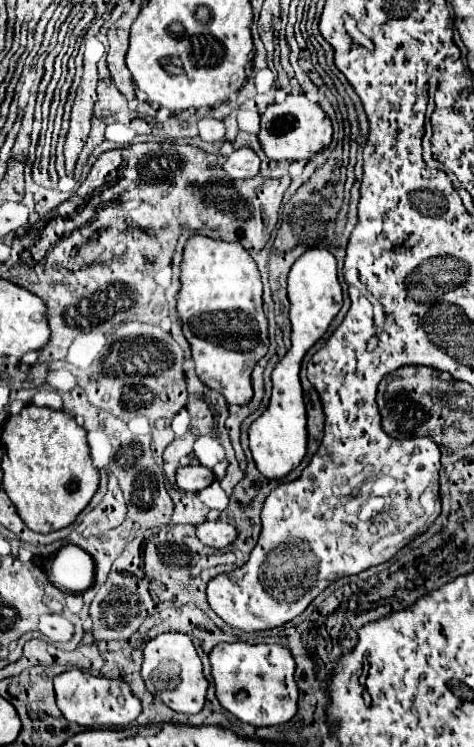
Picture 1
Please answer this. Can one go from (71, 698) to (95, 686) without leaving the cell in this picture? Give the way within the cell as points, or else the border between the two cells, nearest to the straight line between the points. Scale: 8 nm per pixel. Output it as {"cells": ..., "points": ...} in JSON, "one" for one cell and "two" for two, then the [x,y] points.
{"cells":"one","points":[[83,690]]}

